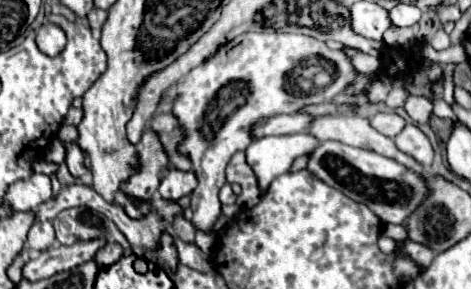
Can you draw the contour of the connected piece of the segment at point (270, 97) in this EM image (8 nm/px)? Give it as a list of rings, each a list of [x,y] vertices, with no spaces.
[[[244,33],[234,41],[218,49],[216,55],[192,69],[172,91],[172,115],[178,119],[182,129],[182,141],[178,143],[178,153],[188,155],[192,161],[192,171],[198,179],[198,187],[192,191],[192,223],[198,229],[208,231],[216,217],[220,215],[218,191],[226,183],[224,169],[236,151],[244,151],[252,139],[252,127],[262,117],[274,117],[280,113],[296,113],[306,105],[326,103],[354,79],[354,67],[342,51],[328,49],[322,41],[298,33]]]

